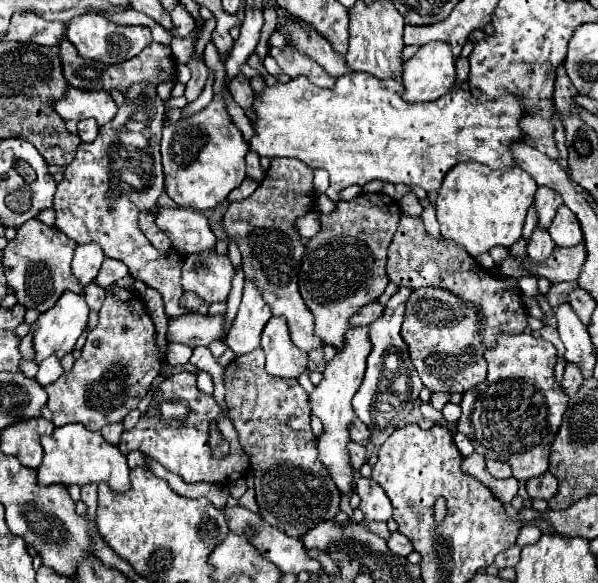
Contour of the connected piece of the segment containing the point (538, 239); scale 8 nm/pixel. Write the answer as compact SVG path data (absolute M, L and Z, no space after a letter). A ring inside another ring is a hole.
M537 224L535 230L533 230L533 234L531 234L531 240L529 240L529 244L527 244L527 254L529 254L529 258L533 258L533 260L537 260L537 262L543 262L545 258L551 256L553 248L555 248L555 242L551 240L549 232Z

